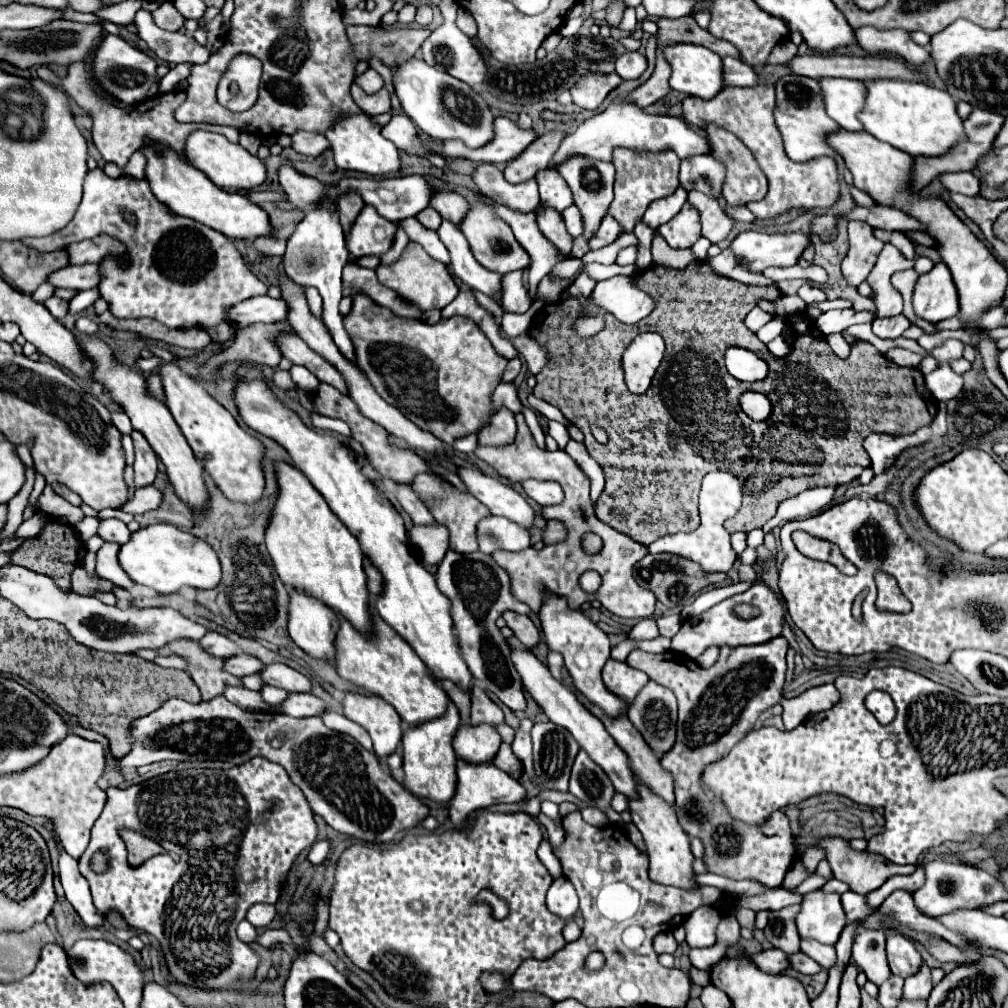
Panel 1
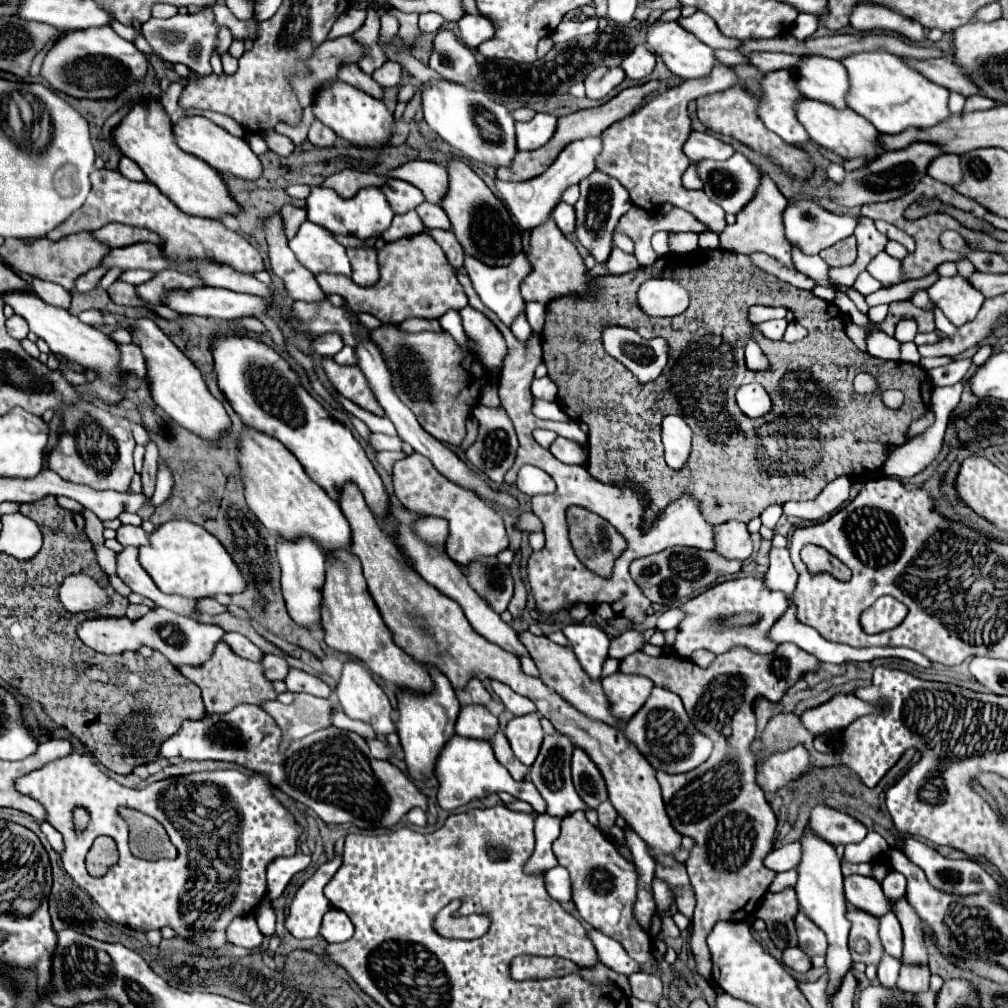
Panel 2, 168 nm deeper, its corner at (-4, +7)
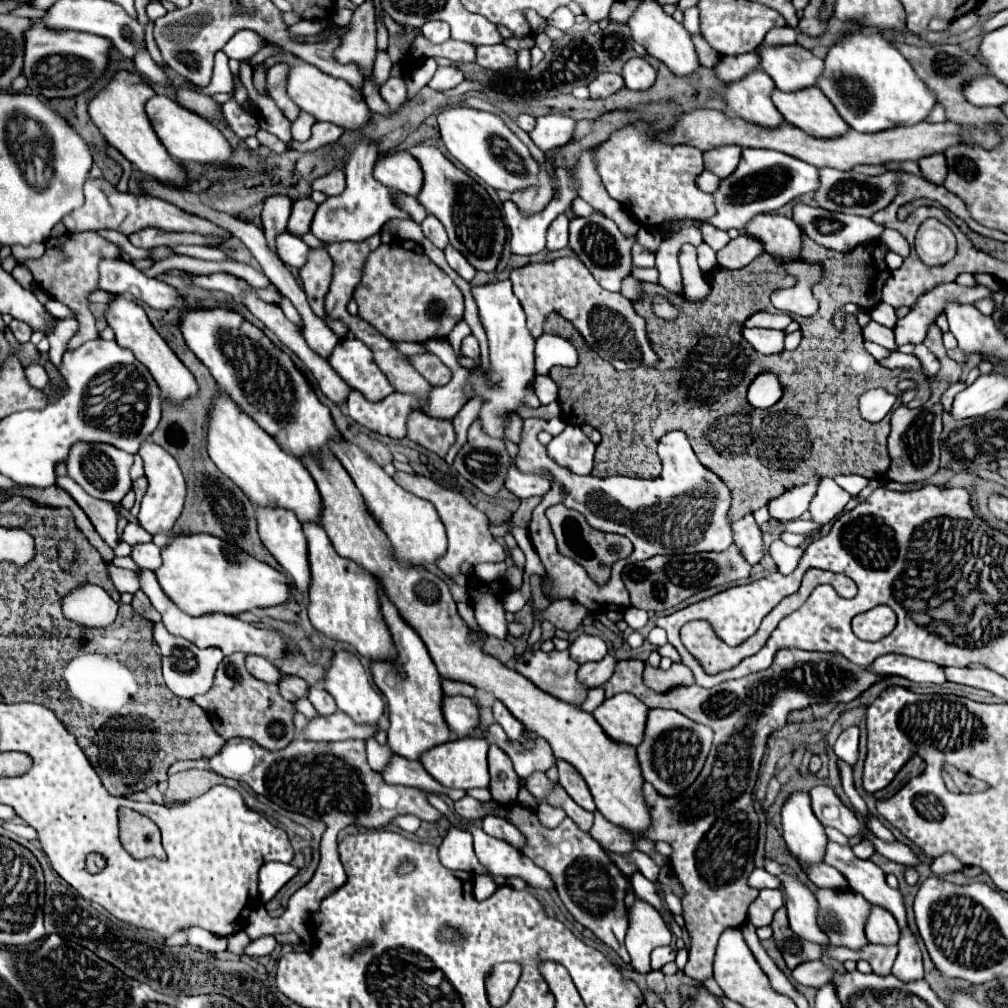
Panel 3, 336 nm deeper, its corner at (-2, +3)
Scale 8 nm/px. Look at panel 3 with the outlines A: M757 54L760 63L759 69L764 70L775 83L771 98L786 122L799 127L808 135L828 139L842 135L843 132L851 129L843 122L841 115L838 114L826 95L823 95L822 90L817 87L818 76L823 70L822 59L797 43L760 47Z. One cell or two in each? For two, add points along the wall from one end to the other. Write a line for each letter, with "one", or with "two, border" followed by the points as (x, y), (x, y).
A: two, border (816, 86), (805, 86), (790, 91), (775, 88)

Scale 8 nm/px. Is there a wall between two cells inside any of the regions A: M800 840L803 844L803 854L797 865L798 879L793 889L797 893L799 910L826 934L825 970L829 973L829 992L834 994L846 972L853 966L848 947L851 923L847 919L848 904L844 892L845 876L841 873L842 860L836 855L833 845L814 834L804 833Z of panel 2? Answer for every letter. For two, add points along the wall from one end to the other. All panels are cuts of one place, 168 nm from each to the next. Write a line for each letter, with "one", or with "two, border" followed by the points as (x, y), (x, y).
A: one

